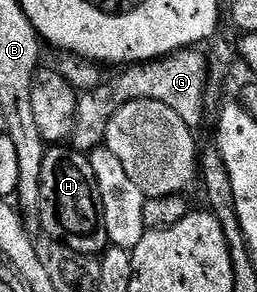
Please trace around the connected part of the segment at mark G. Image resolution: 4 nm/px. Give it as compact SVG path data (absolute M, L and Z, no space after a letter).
M188 48L186 50L176 50L174 54L169 54L165 58L156 58L154 62L145 62L142 64L131 64L126 67L115 79L104 81L93 90L79 94L79 103L77 104L77 116L75 117L75 127L71 133L69 142L74 149L80 152L90 152L100 149L107 140L107 125L114 114L121 109L127 102L139 100L157 100L161 104L169 104L181 120L192 128L198 128L203 122L203 109L207 106L207 70L209 74L209 58L206 53L202 54L202 49Z

